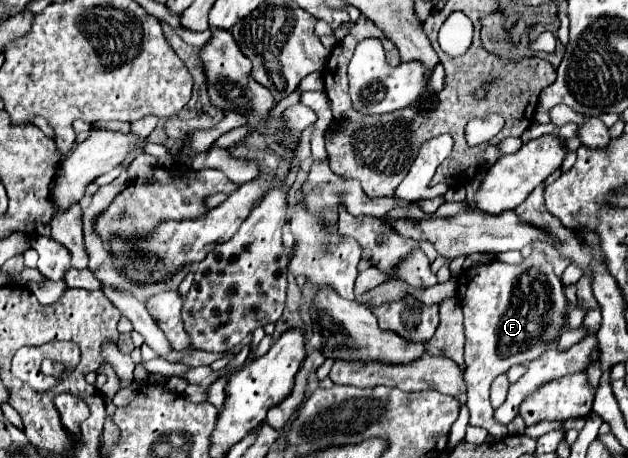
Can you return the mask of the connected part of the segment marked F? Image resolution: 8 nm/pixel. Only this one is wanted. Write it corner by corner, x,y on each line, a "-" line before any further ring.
535,249
521,265
507,265
501,261
483,263
473,269
465,269
459,277
459,299
465,315
465,365
467,365
467,407
469,407
469,425
477,425
489,431
495,439
507,435
507,427
493,423
493,407
489,403
489,387
491,381
499,375
509,371
509,367
517,363
527,363
539,359
561,335
567,325
567,311
569,303
563,293
563,285
559,277
553,273
553,267
545,261
545,255

